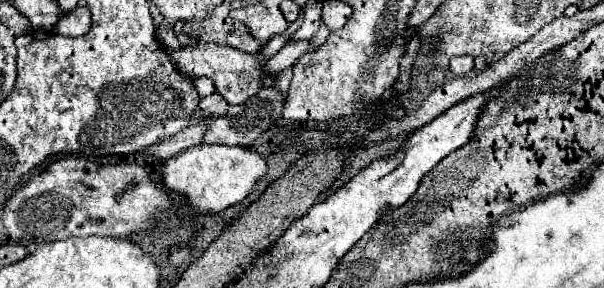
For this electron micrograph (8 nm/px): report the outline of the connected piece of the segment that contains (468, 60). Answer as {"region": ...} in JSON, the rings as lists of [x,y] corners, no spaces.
{"region":[[[458,57],[458,59],[450,59],[450,73],[454,77],[464,77],[466,73],[470,73],[474,67],[474,59],[472,57]]]}

